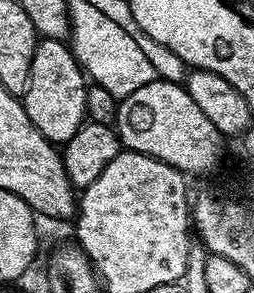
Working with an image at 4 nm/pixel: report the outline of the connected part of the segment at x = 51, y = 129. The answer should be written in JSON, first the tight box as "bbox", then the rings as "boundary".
{"bbox":[24,38,87,145],"boundary":[[[39,38],[34,45],[32,69],[24,106],[32,125],[55,145],[64,145],[80,129],[86,119],[87,76],[74,52],[60,39]]]}

